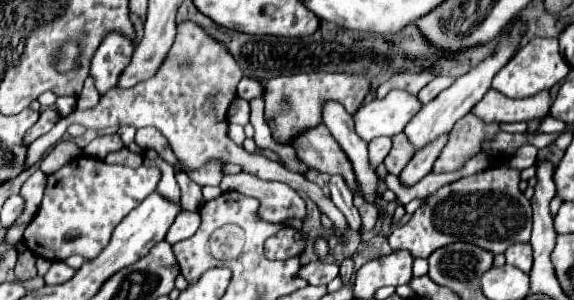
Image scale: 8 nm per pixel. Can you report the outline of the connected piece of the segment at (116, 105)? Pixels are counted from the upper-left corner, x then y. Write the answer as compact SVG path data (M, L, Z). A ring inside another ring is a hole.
M183 20L177 24L177 36L175 36L173 46L169 48L163 64L151 78L147 78L127 90L113 88L113 90L105 92L95 108L87 108L87 110L75 108L53 130L49 130L41 138L37 138L33 144L29 144L25 168L39 162L43 158L43 154L61 140L61 136L67 132L69 124L75 124L75 122L83 124L85 128L91 128L91 130L115 128L115 124L119 128L121 126L133 126L133 128L155 126L167 138L173 154L177 156L177 164L175 164L177 172L199 170L201 166L205 166L213 160L239 164L243 168L243 172L247 172L251 176L257 176L261 180L277 180L277 182L291 186L293 190L307 192L309 198L319 206L321 214L331 218L331 222L337 228L335 230L337 236L343 236L345 226L347 226L345 216L331 200L327 200L323 196L323 192L313 182L283 168L279 162L275 162L271 158L265 158L261 154L249 154L243 146L237 146L229 138L227 108L229 108L229 102L233 102L237 98L237 82L241 78L243 78L243 72L237 66L235 58L217 40L211 38L209 34L205 34L195 22Z

